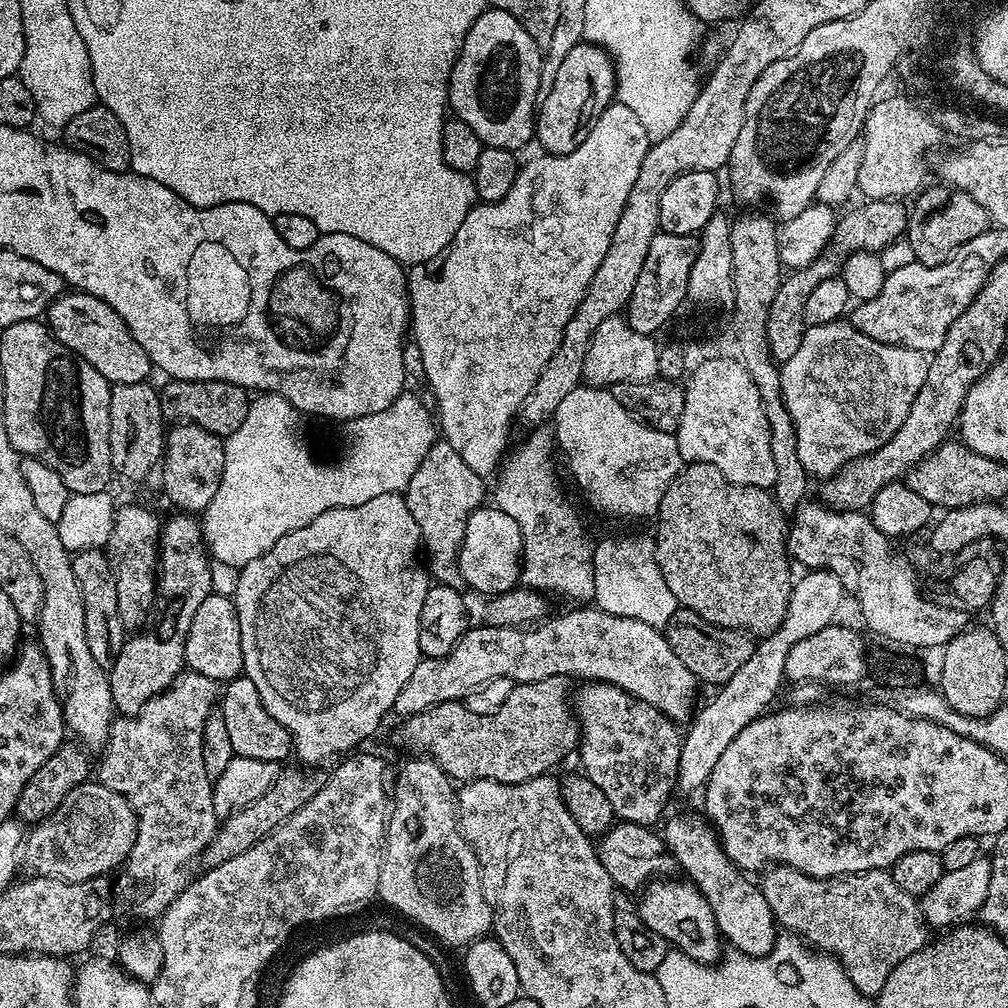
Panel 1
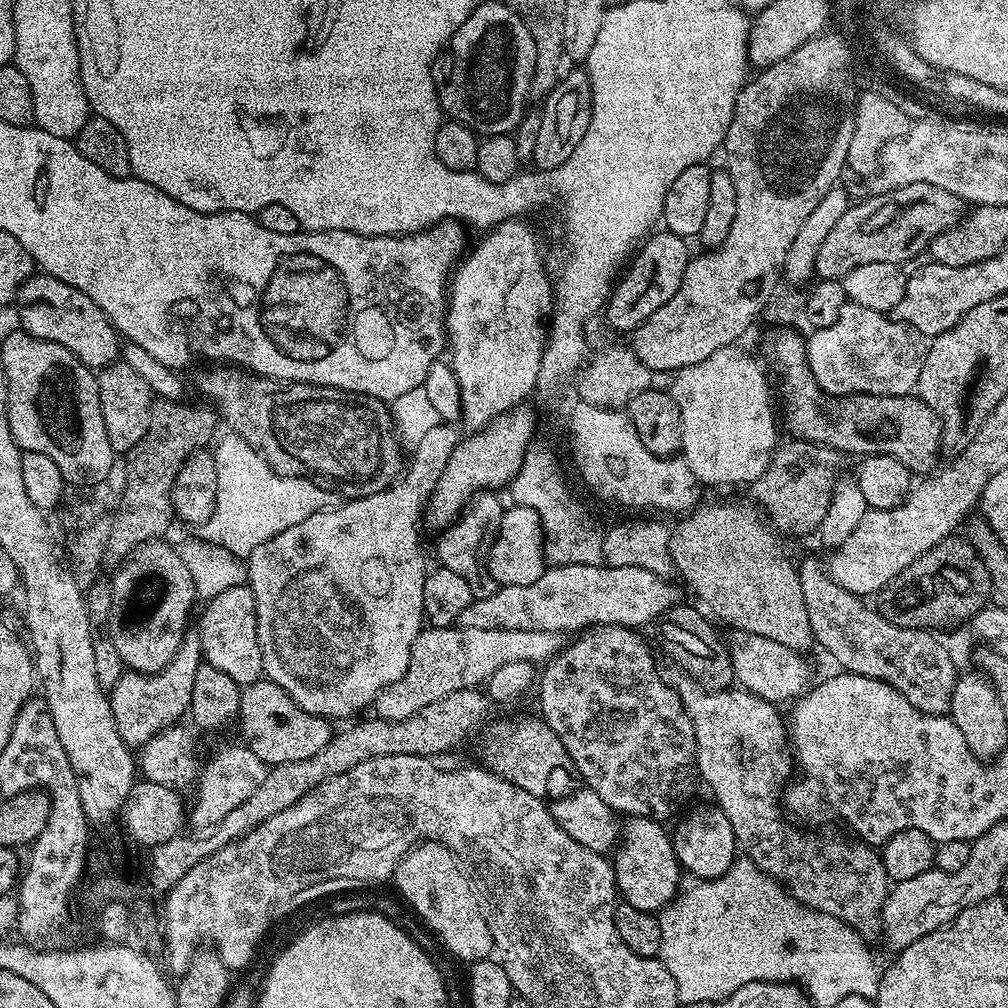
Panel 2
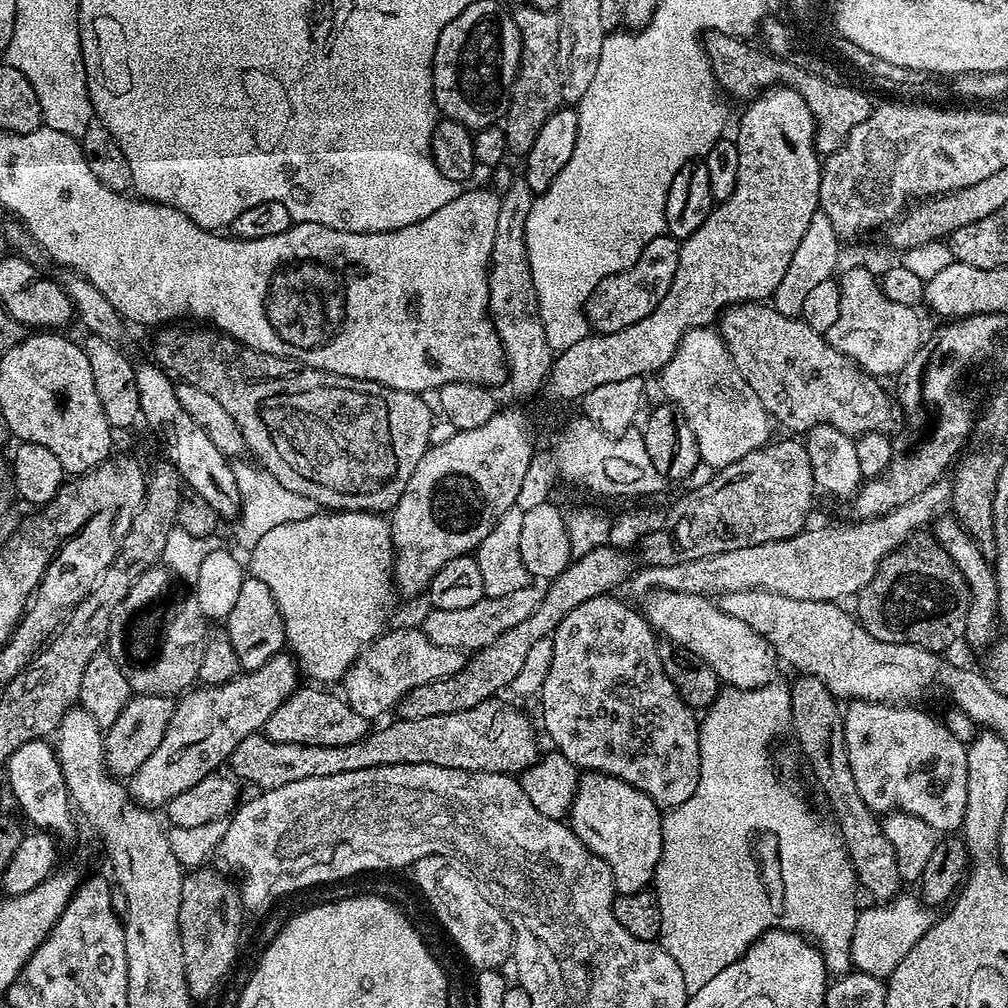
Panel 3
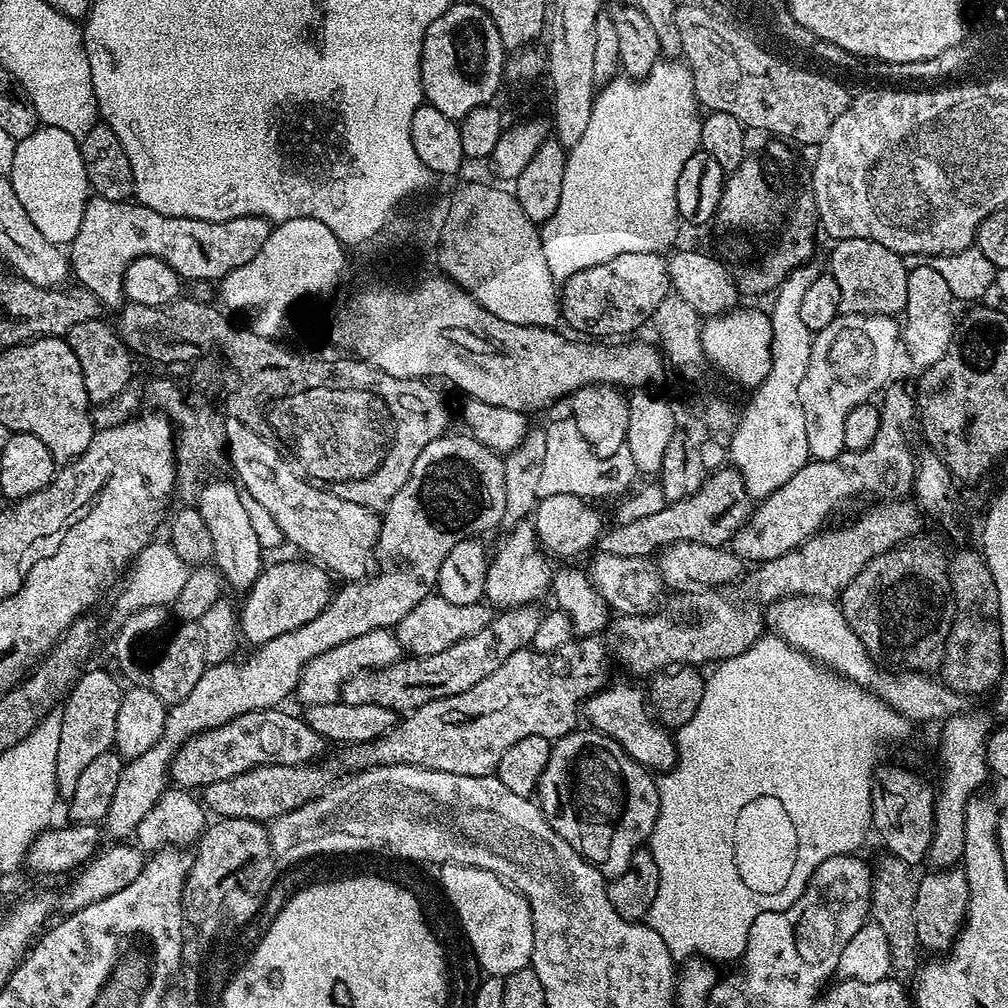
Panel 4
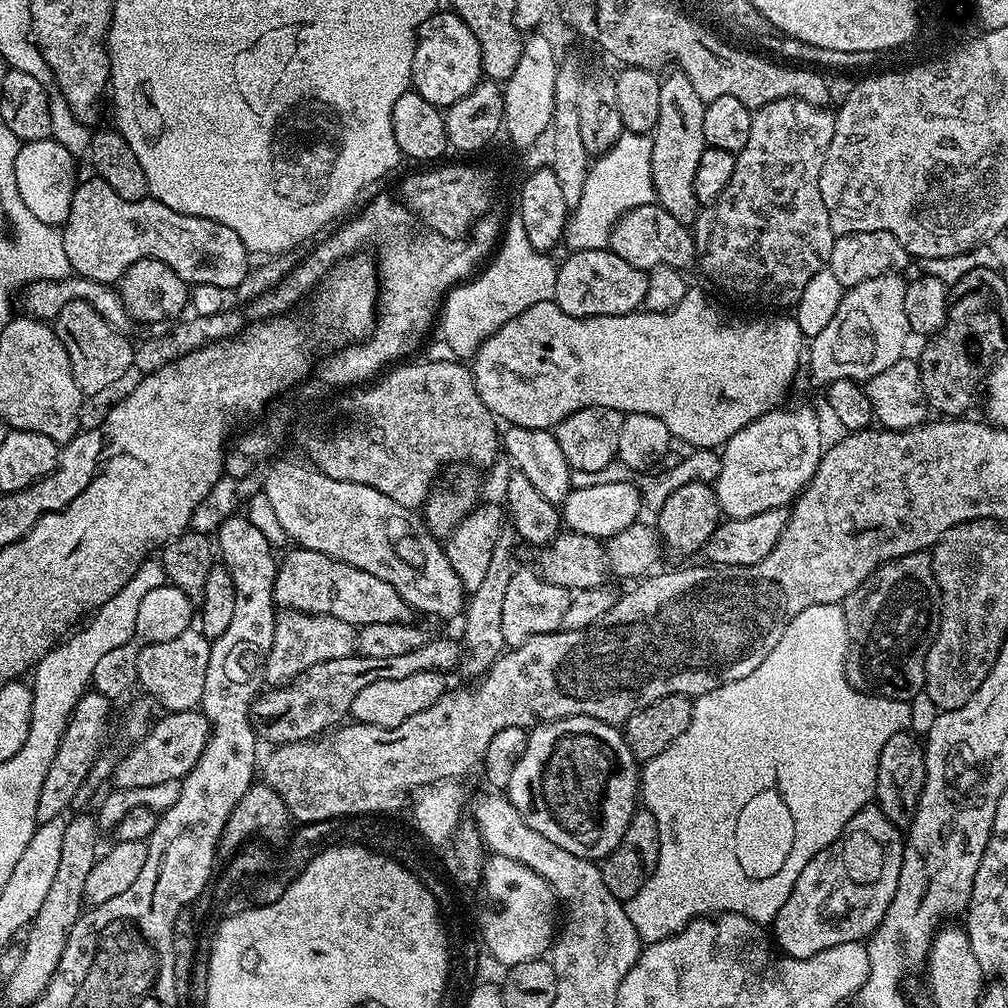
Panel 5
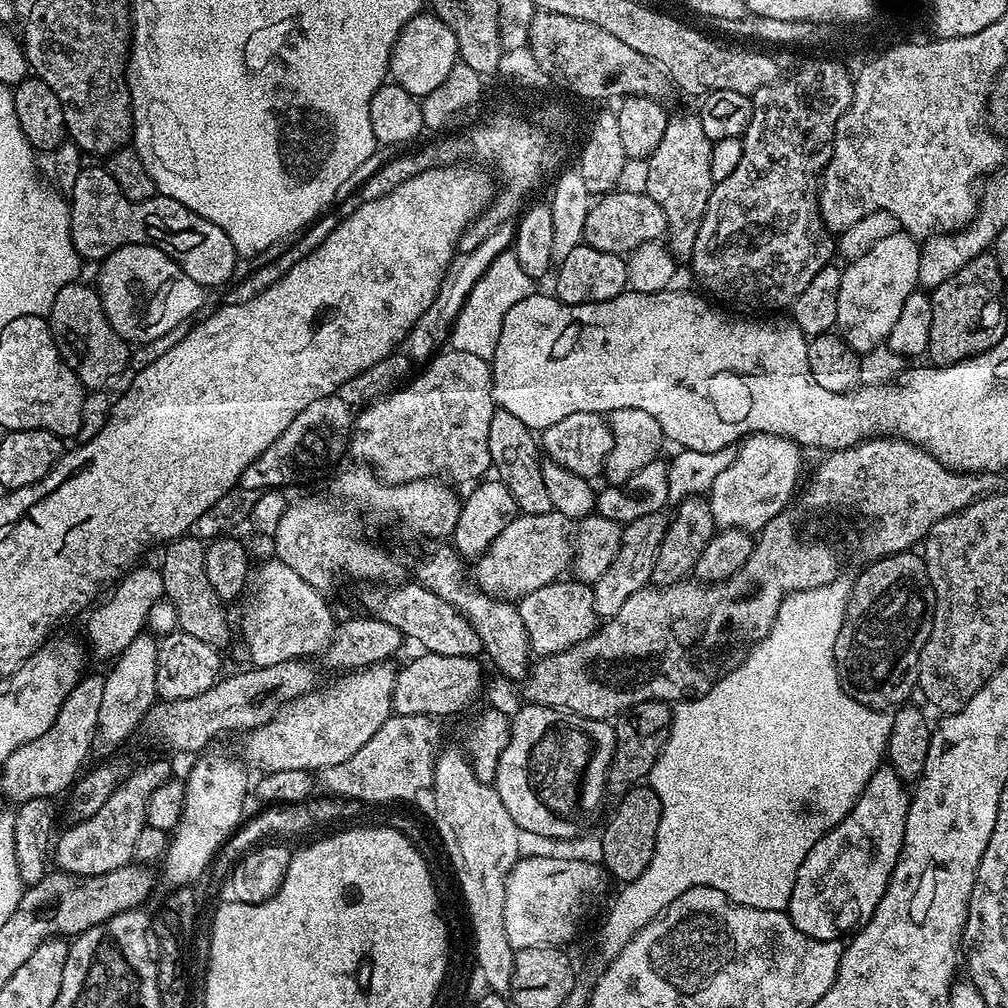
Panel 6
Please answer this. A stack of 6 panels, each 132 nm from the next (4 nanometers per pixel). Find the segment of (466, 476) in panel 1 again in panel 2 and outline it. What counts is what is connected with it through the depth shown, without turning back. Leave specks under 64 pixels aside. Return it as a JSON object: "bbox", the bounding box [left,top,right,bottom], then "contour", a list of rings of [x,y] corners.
{"bbox":[436,494,505,600],"contour":[[[480,494],[473,499],[460,514],[460,519],[439,533],[436,540],[436,556],[439,567],[446,570],[454,570],[454,574],[462,574],[470,586],[473,597],[477,600],[490,598],[498,587],[491,574],[486,571],[482,563],[482,548],[480,544],[487,545],[490,537],[500,527],[500,520],[504,517],[505,501],[499,500],[496,494]]]}

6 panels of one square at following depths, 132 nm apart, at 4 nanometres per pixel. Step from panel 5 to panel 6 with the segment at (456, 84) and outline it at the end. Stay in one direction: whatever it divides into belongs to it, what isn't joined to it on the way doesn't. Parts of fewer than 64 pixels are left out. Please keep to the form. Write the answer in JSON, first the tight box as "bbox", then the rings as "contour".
{"bbox":[388,14,460,98],"contour":[[[435,14],[416,16],[398,34],[392,47],[392,57],[388,63],[391,79],[402,86],[412,96],[422,98],[430,94],[430,90],[438,90],[446,76],[458,63],[460,51],[458,38],[454,38],[454,30],[442,22]]]}

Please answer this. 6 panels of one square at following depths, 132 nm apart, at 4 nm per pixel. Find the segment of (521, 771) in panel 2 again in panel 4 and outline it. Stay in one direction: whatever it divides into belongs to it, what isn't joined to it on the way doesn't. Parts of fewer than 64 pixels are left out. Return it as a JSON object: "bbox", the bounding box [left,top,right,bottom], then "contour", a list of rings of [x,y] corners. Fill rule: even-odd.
{"bbox":[170,707,326,790],"contour":[[[283,707],[263,708],[235,716],[217,728],[198,733],[176,751],[170,769],[170,780],[177,788],[203,790],[214,782],[246,774],[251,768],[267,764],[298,766],[319,761],[326,741],[319,736],[299,715],[283,712]],[[197,788],[197,789],[196,789]]]}

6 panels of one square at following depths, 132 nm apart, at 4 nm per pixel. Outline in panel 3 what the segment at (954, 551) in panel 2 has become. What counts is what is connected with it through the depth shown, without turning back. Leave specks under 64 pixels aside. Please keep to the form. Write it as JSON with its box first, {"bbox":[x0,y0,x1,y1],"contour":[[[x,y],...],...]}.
{"bbox":[854,530,970,654],"contour":[[[920,530],[908,537],[900,547],[895,548],[892,553],[884,558],[884,561],[878,566],[878,570],[870,582],[866,582],[866,586],[855,597],[854,615],[859,620],[860,625],[870,634],[874,634],[874,638],[878,638],[878,642],[890,642],[891,644],[913,644],[914,646],[922,646],[928,648],[932,652],[941,654],[947,653],[947,648],[952,648],[956,643],[964,640],[964,631],[966,630],[966,614],[970,610],[970,590],[966,578],[962,574],[962,570],[958,570],[958,566],[954,566],[954,558],[950,558],[950,554],[946,554],[944,545],[937,542],[935,535],[929,534],[927,531]]]}

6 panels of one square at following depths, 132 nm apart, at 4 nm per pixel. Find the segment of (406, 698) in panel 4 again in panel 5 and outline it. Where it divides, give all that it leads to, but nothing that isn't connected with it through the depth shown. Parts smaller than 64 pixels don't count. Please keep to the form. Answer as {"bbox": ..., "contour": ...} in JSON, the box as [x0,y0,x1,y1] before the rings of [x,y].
{"bbox":[252,638,462,746],"contour":[[[428,638],[422,646],[418,646],[418,650],[410,650],[410,654],[397,654],[395,658],[370,658],[353,654],[346,658],[334,658],[330,662],[318,662],[318,666],[310,666],[304,671],[303,676],[283,686],[272,686],[261,691],[252,704],[252,727],[261,741],[269,740],[272,746],[314,740],[335,729],[341,723],[339,720],[351,713],[358,690],[370,686],[370,682],[383,682],[386,678],[407,678],[419,672],[448,674],[461,660],[462,648],[457,641],[455,644],[452,640]]]}

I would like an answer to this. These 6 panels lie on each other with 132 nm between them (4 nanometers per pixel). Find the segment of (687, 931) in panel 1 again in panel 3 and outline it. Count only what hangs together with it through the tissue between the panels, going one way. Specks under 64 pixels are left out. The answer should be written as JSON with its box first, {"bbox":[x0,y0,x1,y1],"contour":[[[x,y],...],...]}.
{"bbox":[570,771,662,895],"contour":[[[585,771],[579,777],[570,813],[572,833],[584,843],[590,851],[608,863],[612,870],[612,886],[619,895],[643,892],[656,879],[656,867],[662,858],[662,834],[660,821],[662,810],[642,790],[630,786],[613,776],[601,772]]]}

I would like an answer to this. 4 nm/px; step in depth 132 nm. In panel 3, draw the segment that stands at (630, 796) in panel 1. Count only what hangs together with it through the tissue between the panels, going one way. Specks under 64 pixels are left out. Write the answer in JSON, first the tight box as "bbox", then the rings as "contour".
{"bbox":[538,594,700,810],"contour":[[[605,594],[582,602],[582,606],[574,606],[574,610],[570,610],[570,614],[562,618],[562,622],[550,639],[552,641],[550,674],[546,674],[546,682],[539,690],[538,701],[540,700],[540,708],[544,711],[544,728],[552,739],[551,747],[567,758],[577,770],[601,772],[642,790],[642,794],[649,796],[661,810],[671,810],[682,806],[682,802],[686,802],[686,798],[694,794],[700,777],[700,720],[697,713],[689,708],[685,700],[676,692],[674,682],[666,674],[662,648],[656,645],[658,636],[652,625],[637,609],[635,612],[630,605],[623,604],[616,594]]]}

